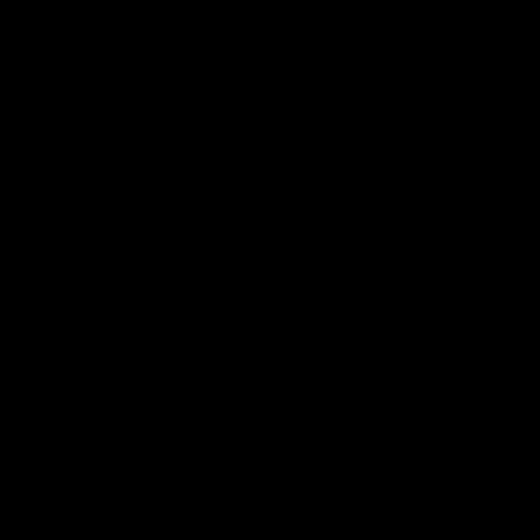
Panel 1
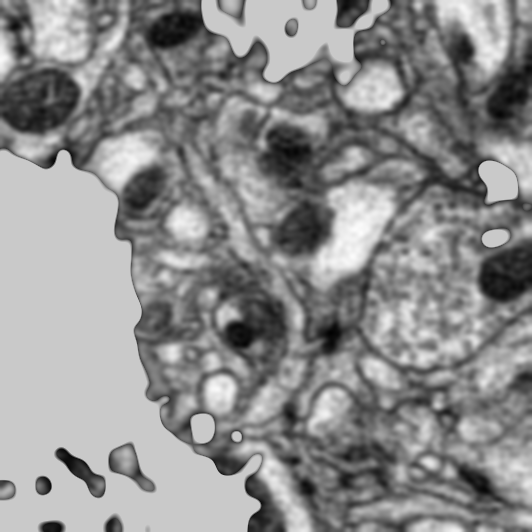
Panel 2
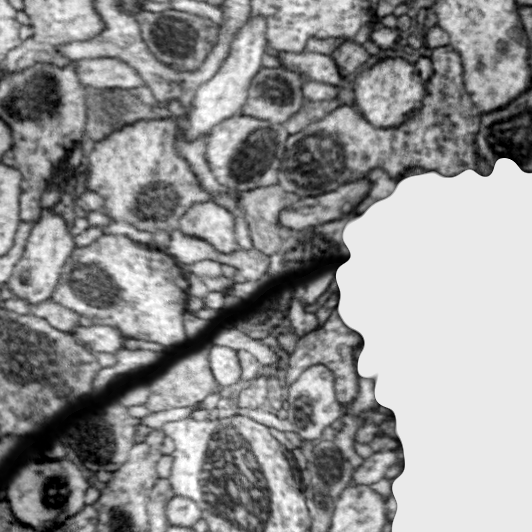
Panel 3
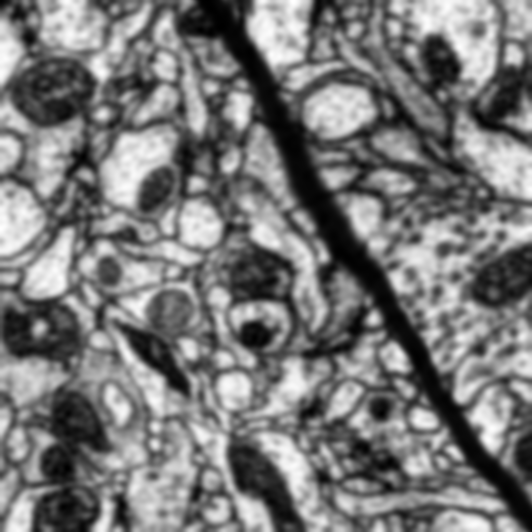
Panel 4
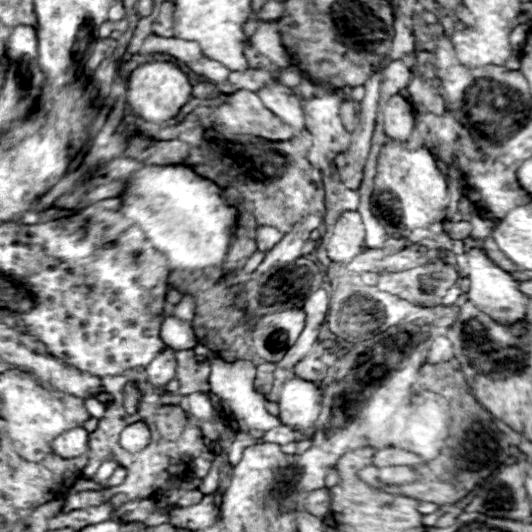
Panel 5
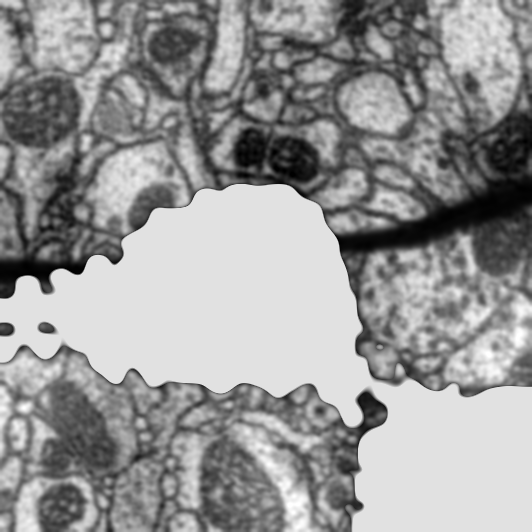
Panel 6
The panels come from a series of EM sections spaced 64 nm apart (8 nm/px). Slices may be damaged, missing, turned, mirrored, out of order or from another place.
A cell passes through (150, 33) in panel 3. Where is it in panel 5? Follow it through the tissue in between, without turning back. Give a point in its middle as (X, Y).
(337, 37)

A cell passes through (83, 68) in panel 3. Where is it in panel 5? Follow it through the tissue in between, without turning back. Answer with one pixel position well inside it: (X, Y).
(393, 77)

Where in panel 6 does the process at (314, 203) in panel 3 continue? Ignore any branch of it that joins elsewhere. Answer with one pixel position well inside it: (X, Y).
(348, 188)

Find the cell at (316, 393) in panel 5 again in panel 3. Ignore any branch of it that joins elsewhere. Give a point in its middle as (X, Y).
(226, 367)

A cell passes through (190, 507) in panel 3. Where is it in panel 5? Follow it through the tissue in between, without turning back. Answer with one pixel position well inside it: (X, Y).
(305, 525)

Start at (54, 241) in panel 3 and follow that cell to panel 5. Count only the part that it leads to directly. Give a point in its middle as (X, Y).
(494, 293)

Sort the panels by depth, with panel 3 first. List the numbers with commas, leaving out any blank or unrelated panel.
3, 6, 2, 4, 5

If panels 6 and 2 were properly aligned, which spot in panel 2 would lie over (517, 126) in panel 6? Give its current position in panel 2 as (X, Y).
(510, 84)

